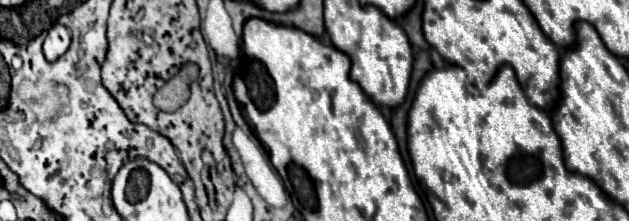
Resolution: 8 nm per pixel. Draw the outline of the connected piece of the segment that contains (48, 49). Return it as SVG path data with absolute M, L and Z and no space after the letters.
M56 25L54 29L50 29L50 35L46 35L44 39L44 57L46 61L54 63L58 61L70 47L70 31L62 25Z

